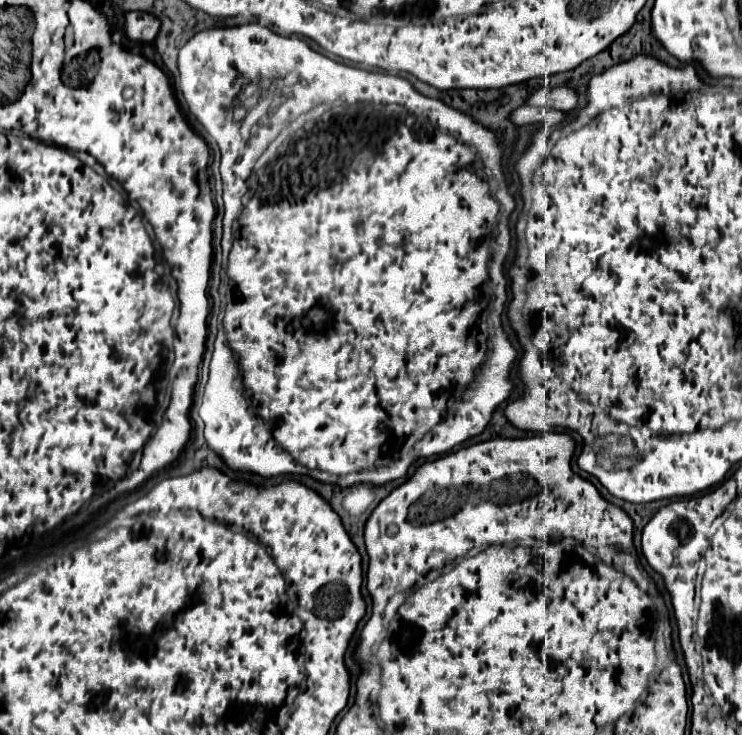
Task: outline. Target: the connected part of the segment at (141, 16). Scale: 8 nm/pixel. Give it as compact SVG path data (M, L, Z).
M131 11L125 15L125 33L133 41L155 41L161 21L147 11Z

